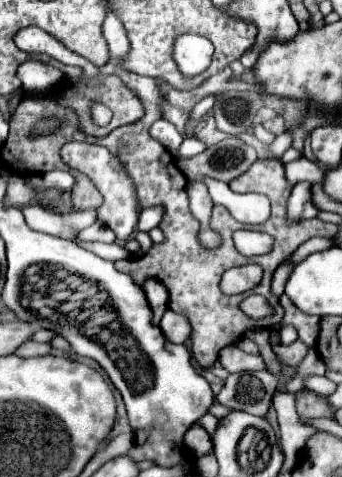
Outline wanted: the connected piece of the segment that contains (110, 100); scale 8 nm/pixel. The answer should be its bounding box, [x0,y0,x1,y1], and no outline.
[68,77,144,137]

